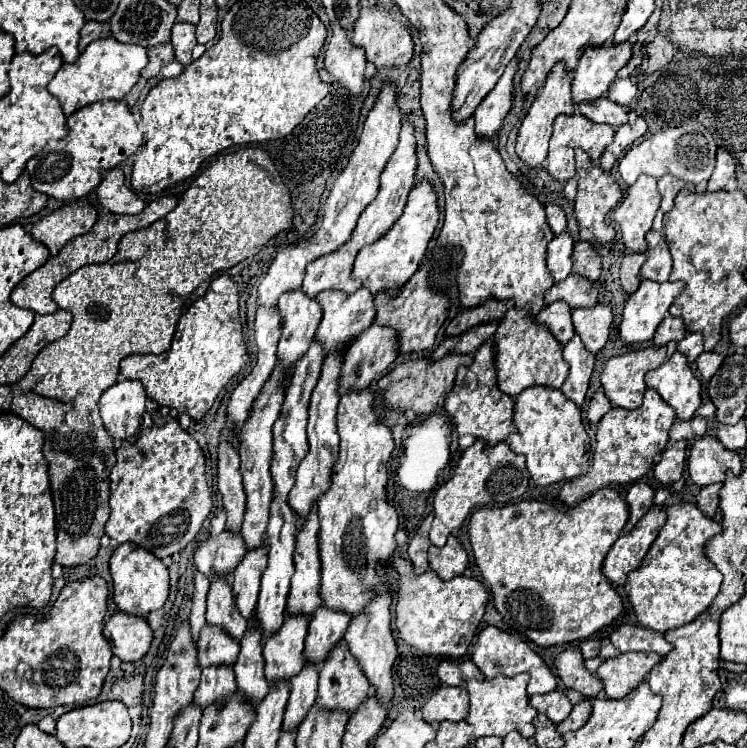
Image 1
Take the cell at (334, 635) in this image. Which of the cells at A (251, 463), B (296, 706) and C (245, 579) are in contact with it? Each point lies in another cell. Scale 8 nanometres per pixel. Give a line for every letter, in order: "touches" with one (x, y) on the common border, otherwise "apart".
A: apart
B: touches (312, 663)
C: apart

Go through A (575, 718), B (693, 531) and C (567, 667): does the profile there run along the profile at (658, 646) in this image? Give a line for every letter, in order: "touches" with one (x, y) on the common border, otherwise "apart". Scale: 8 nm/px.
A: apart
B: touches (651, 628)
C: apart

